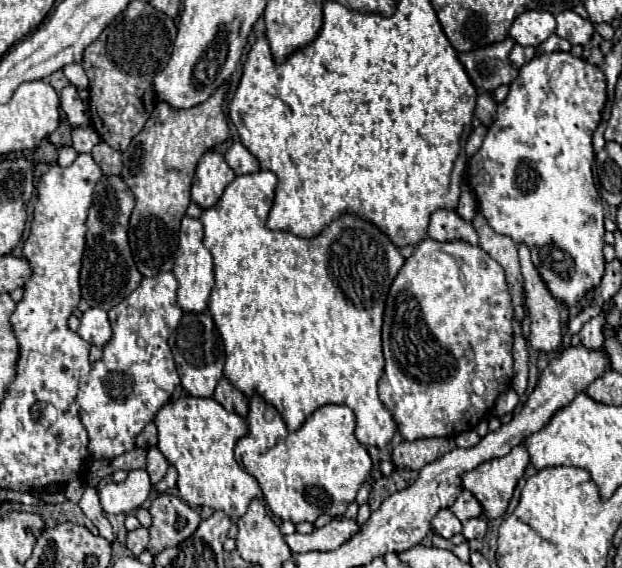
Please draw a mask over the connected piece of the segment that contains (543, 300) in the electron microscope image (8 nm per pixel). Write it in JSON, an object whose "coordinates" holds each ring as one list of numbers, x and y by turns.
{"coordinates":[[519,245,523,287,525,287,525,305,531,319,529,345,535,351,555,353,561,347,561,323,559,323,559,303,547,291,543,279,531,263,527,245]]}

